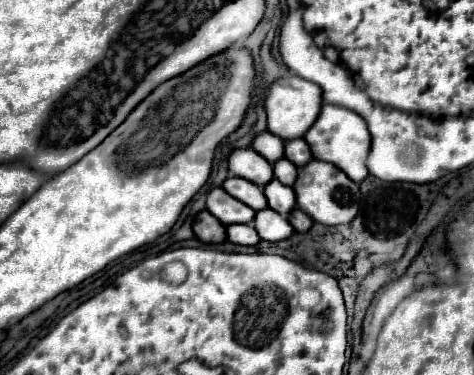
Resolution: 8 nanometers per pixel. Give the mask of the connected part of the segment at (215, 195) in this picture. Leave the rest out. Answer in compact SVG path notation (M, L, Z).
M216 187L206 197L206 209L222 223L222 225L234 225L234 223L252 223L256 211L244 205L242 201L228 195L222 187Z

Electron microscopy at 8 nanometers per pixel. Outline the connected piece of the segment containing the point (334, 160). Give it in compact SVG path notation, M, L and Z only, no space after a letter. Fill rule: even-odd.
M322 105L322 113L318 115L318 121L306 131L304 141L310 145L312 157L320 161L328 161L342 169L352 181L360 183L366 179L368 169L364 165L368 149L370 149L370 133L366 129L366 121L358 117L358 113L352 113L350 109L342 109L340 105Z

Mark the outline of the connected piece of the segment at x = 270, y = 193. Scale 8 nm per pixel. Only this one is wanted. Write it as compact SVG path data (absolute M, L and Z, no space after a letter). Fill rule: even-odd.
M272 179L266 189L264 189L264 195L268 199L268 207L274 209L276 213L280 215L288 215L294 205L296 205L296 197L294 197L294 191L292 187L286 187L282 185L278 179Z

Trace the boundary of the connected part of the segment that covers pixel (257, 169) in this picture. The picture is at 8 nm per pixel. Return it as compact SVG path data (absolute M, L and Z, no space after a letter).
M250 147L232 149L232 153L228 157L228 171L232 171L232 175L248 179L256 185L266 185L266 181L272 179L272 165Z

